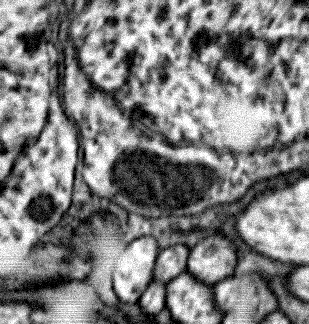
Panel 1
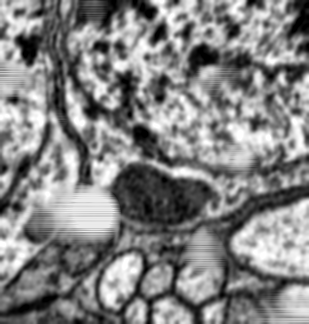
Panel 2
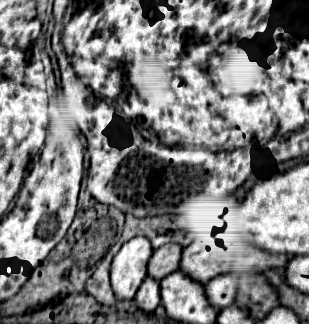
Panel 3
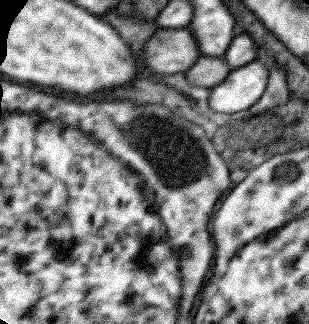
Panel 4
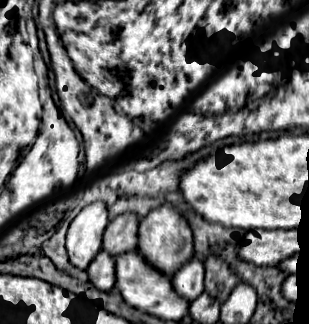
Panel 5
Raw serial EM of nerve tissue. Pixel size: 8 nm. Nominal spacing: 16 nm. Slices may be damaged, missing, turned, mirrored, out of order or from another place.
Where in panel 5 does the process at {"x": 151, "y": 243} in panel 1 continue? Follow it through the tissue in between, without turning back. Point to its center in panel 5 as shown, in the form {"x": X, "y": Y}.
{"x": 83, "y": 240}

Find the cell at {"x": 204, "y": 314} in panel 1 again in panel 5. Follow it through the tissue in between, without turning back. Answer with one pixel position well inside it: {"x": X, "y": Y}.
{"x": 143, "y": 290}

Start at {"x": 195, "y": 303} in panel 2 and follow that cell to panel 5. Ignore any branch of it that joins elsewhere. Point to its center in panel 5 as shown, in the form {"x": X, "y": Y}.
{"x": 168, "y": 237}

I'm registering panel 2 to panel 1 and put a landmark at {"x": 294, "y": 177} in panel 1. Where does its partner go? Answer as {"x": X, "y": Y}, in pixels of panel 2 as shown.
{"x": 294, "y": 196}

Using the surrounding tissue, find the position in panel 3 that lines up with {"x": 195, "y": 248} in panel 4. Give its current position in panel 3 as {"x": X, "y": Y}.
{"x": 84, "y": 110}

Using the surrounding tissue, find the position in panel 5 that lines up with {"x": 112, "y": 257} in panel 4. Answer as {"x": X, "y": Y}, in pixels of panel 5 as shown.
{"x": 150, "y": 62}

